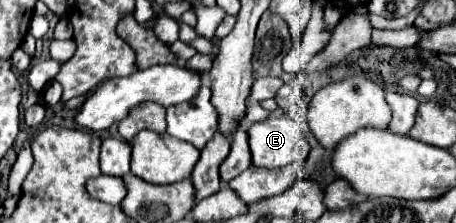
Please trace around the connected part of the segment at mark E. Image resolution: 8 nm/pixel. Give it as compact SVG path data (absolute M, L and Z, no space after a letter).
M270 115L268 119L254 123L248 127L250 137L250 151L252 151L252 165L262 169L280 169L290 163L306 163L306 157L310 153L310 145L302 133L302 125L294 119L288 119L284 115Z

